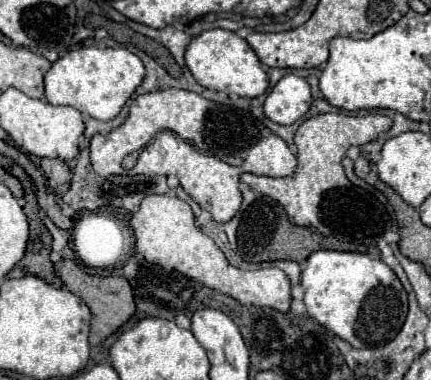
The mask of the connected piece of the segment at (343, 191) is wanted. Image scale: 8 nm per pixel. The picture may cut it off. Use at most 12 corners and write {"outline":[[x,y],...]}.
{"outline":[[373,112],[309,117],[299,163],[241,181],[293,225],[355,245],[391,229],[387,199],[351,185],[341,159],[393,123]]}

